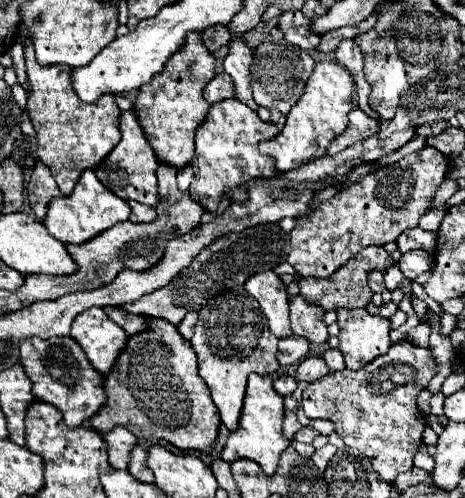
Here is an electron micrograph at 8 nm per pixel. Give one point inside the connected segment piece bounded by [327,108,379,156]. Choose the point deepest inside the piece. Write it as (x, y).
(360, 126)

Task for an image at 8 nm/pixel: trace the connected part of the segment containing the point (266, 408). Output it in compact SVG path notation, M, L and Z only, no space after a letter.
M253 372L247 382L247 396L243 402L243 416L239 416L239 428L235 432L229 432L221 458L225 462L233 462L237 458L251 458L263 468L263 472L273 474L277 470L281 452L289 446L289 442L281 434L281 420L283 420L283 396L279 396L273 390L273 378L269 374L261 376Z

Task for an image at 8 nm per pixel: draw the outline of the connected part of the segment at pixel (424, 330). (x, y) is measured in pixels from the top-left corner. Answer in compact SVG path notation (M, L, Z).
M419 324L419 326L415 326L413 330L409 330L407 340L409 340L411 344L415 344L415 346L427 348L427 346L429 346L429 334L431 334L431 328L429 328L427 324Z

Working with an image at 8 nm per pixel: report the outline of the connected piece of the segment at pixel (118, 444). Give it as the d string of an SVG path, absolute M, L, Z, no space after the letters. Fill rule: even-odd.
M117 426L111 432L101 434L105 444L107 444L107 454L109 454L109 464L119 470L127 470L129 462L129 452L137 444L137 438L123 426Z

